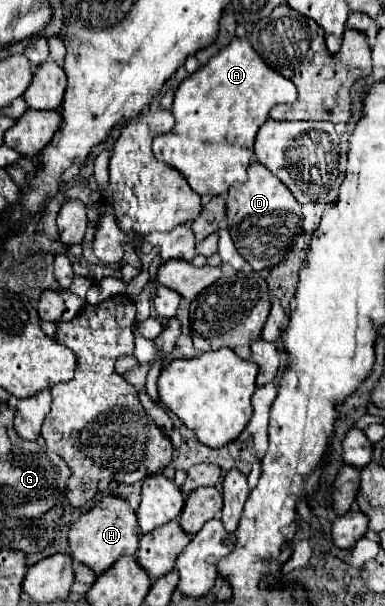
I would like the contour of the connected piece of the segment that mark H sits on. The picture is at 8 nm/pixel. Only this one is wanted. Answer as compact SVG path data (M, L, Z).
M104 494L100 502L94 504L88 512L84 512L68 532L72 558L92 568L96 574L106 572L118 556L134 556L138 550L140 540L140 528L136 520L136 510L128 504L126 498L116 494Z

